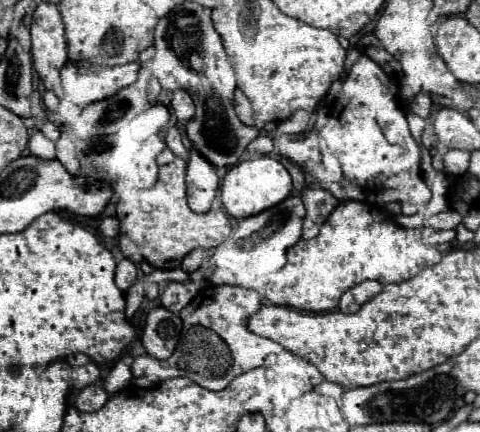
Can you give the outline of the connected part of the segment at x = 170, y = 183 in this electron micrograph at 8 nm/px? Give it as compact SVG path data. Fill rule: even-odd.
M175 157L171 163L159 167L155 185L135 191L133 201L117 201L115 211L121 231L139 245L141 255L155 267L177 265L191 249L215 249L231 235L229 215L221 207L213 207L209 213L203 215L197 215L187 207L185 161L181 157Z

